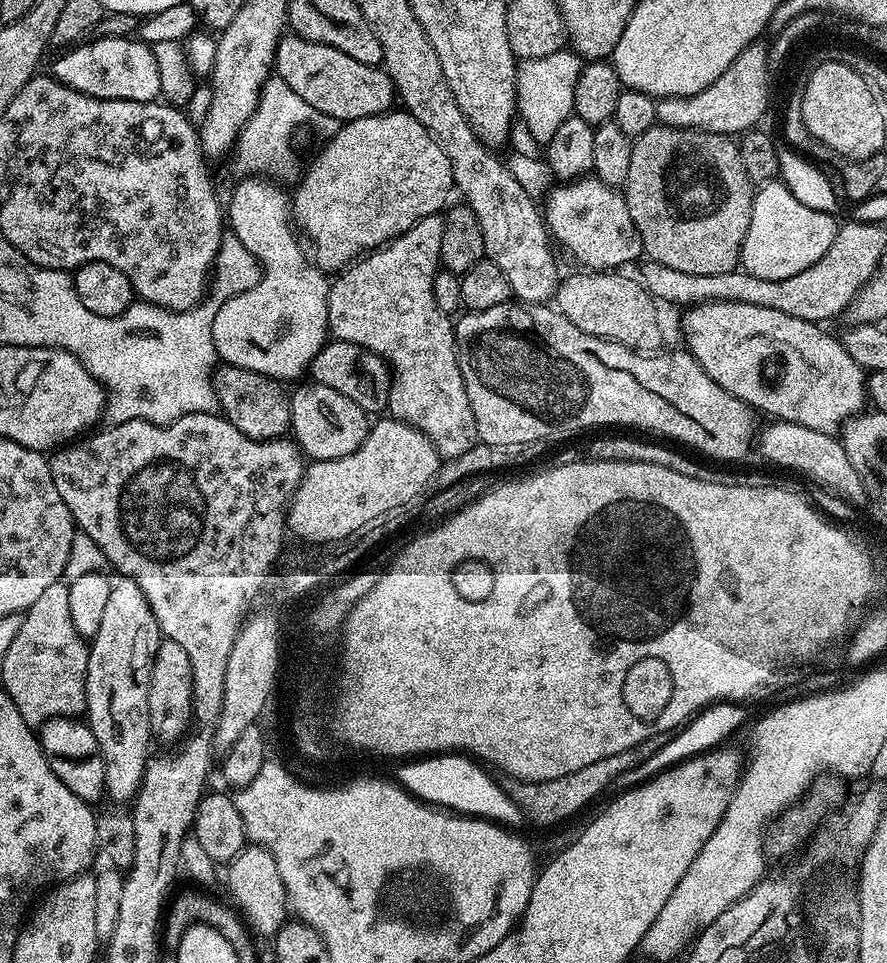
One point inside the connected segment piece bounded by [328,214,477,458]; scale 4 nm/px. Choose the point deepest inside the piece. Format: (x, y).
(384, 302)

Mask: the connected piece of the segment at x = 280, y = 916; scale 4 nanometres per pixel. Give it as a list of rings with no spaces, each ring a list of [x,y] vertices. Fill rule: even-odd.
[[[245,846],[227,865],[228,892],[232,895],[231,903],[242,913],[249,929],[257,937],[275,937],[276,932],[290,916],[288,891],[282,882],[282,874],[278,874],[278,862],[274,862],[274,854],[259,846]]]

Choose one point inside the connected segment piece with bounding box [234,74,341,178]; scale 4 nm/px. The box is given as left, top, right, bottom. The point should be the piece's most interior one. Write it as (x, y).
(285, 111)

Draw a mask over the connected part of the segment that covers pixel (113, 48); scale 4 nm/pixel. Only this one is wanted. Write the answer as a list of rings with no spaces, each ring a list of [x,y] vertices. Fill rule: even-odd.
[[[127,36],[95,39],[69,47],[60,54],[52,64],[51,75],[68,88],[99,100],[143,100],[146,94],[159,93],[158,63],[149,45]]]

